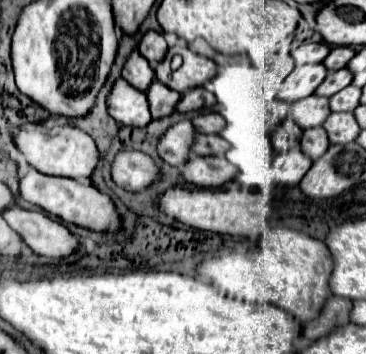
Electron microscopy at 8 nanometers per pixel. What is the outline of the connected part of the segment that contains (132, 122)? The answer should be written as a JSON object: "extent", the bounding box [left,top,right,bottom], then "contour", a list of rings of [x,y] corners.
{"extent":[108,78,150,126],"contour":[[[118,78],[108,94],[108,114],[124,126],[146,126],[150,122],[150,110],[146,96],[130,86],[124,78]]]}

